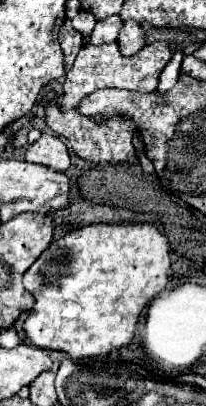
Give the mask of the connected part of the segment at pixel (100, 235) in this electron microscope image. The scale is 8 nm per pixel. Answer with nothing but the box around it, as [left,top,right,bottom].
[23,222,171,360]

